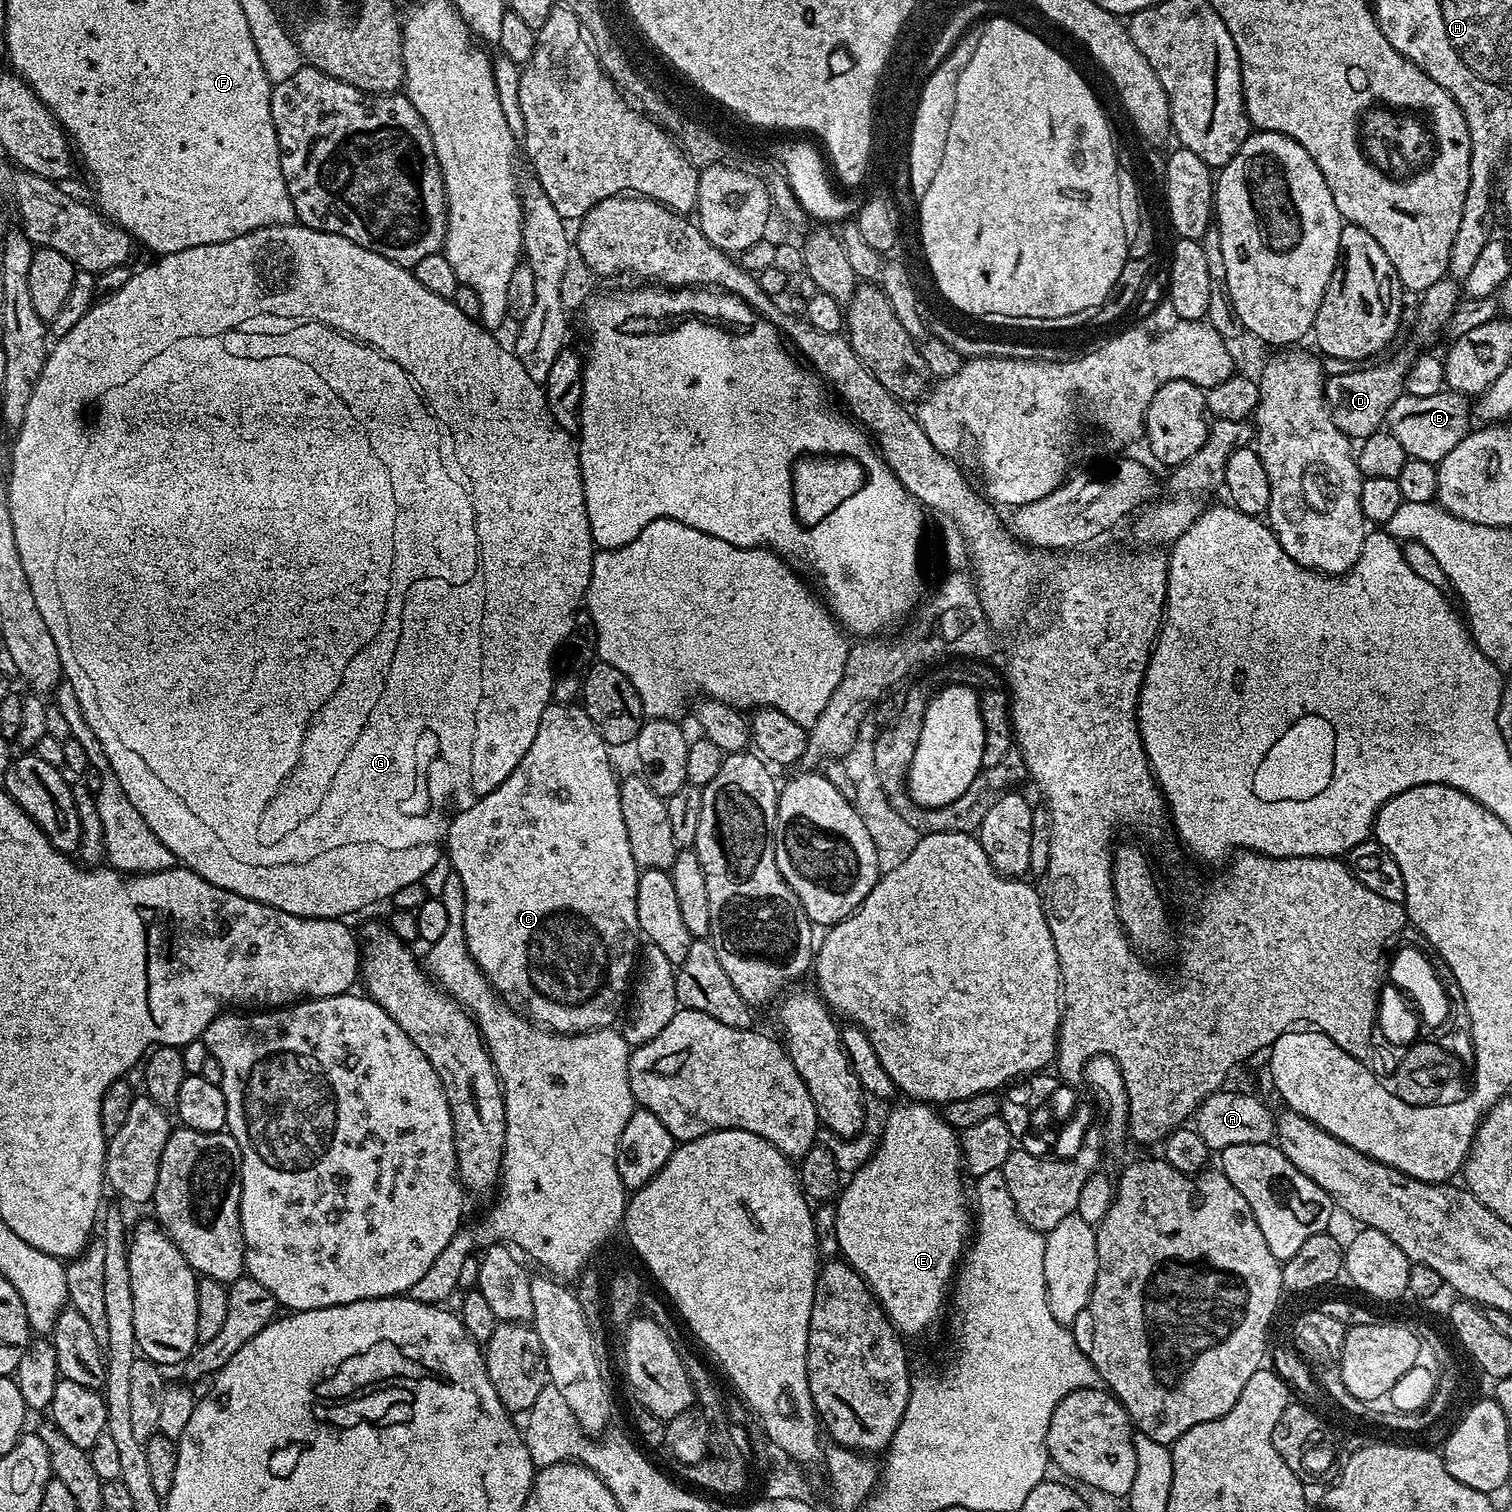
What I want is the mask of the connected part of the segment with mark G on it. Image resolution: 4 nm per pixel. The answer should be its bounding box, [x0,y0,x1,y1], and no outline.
[6,222,594,920]

